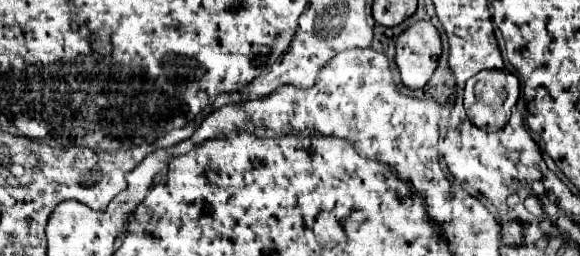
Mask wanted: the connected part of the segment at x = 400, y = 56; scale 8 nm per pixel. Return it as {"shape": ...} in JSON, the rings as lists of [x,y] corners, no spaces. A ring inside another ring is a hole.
{"shape":[[[422,20],[404,30],[396,42],[396,64],[408,88],[422,88],[434,74],[442,54],[442,40],[436,26]]]}

